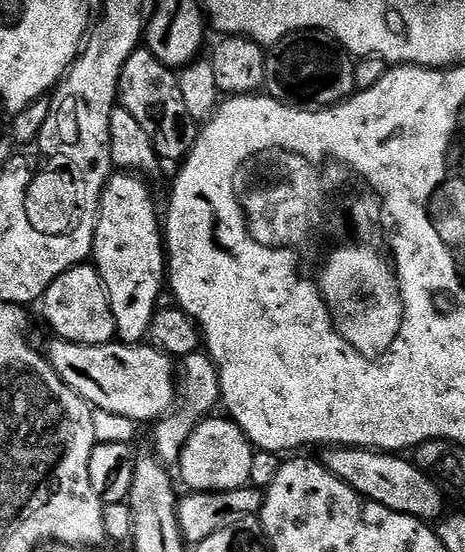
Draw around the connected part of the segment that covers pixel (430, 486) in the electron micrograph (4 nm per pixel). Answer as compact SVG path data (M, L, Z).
M336 445L326 447L321 450L320 460L324 468L336 479L348 483L358 494L368 501L375 501L392 511L400 511L404 515L418 517L421 521L434 523L443 516L442 510L442 493L438 490L439 482L433 476L429 477L422 469L417 469L410 461L405 461L405 456L395 455L390 451L379 451L369 448L354 448L352 446Z

